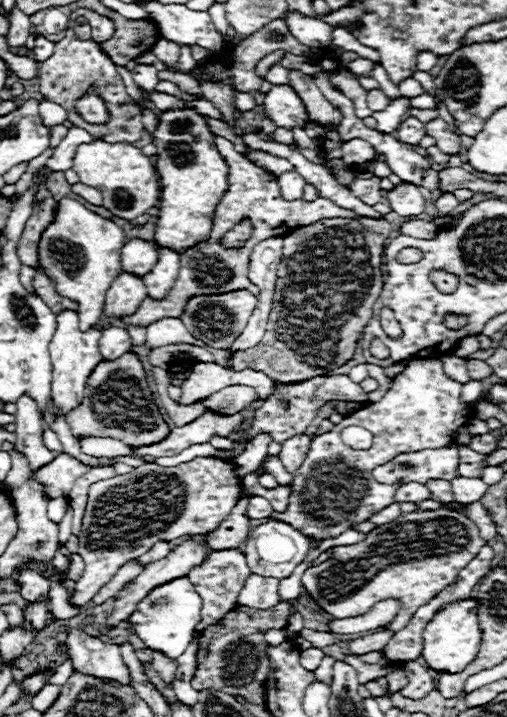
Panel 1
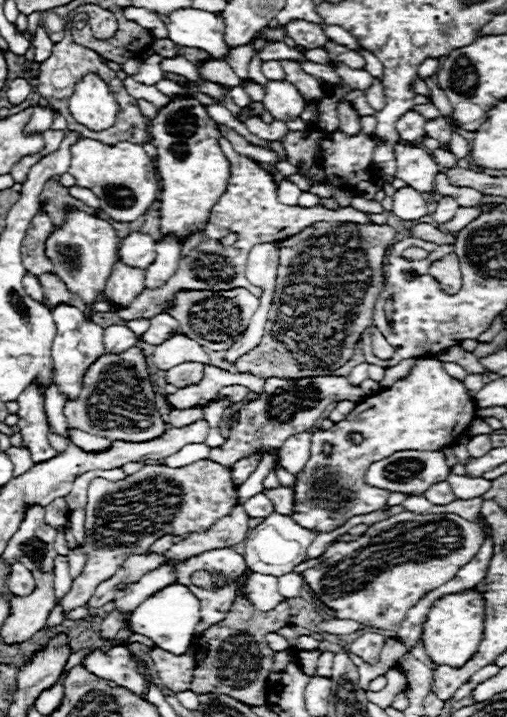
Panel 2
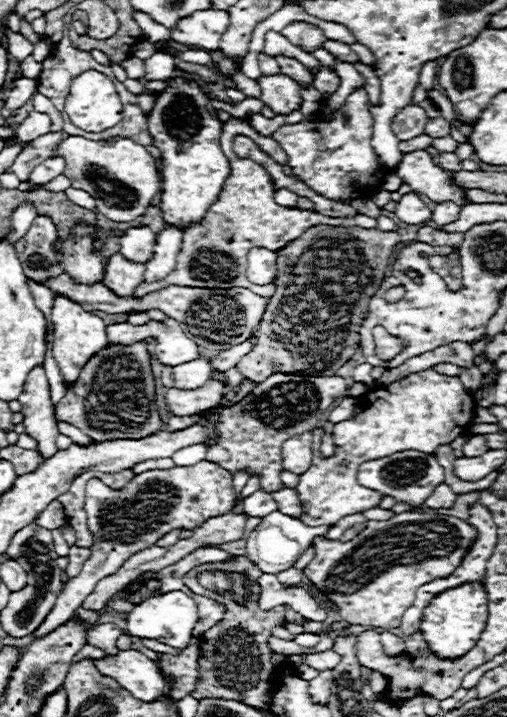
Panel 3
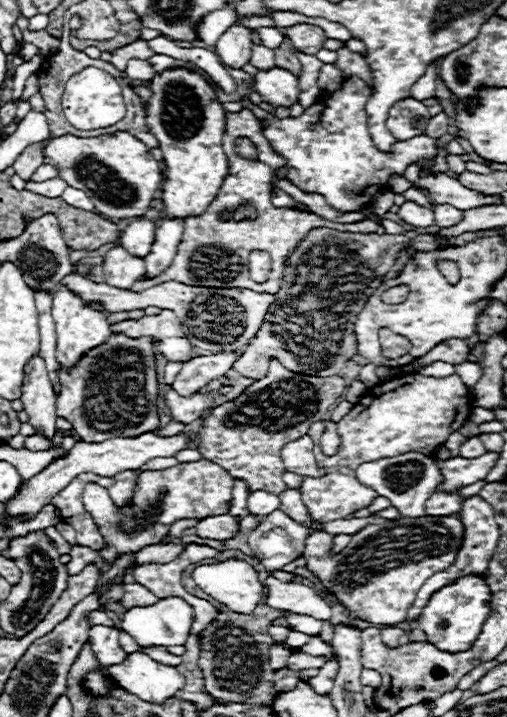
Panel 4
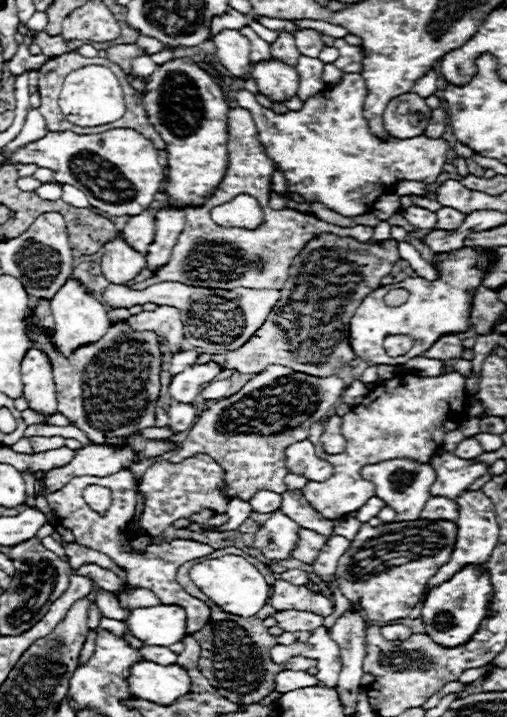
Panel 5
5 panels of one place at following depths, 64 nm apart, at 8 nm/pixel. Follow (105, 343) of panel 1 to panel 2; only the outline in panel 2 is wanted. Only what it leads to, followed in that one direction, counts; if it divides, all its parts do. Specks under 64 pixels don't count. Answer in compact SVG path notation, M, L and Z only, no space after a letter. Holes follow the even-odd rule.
M108 326L108 328L104 328L102 342L104 342L104 352L118 354L118 352L132 348L138 340L132 334L132 330L126 326Z

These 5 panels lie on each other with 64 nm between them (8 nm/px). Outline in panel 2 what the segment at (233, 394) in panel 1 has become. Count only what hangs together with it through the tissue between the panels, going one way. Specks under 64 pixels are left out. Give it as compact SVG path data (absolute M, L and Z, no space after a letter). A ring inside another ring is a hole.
M234 385L234 386L227 386L222 389L220 394L214 398L214 402L218 402L219 400L228 397L230 400L230 407L242 403L247 395L249 389L242 385Z

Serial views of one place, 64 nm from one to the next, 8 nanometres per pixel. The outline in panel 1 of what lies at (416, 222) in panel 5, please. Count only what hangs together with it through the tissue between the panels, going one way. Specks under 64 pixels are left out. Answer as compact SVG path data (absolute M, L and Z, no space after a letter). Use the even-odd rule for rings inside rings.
M410 182L396 184L390 192L386 192L386 198L390 208L400 216L418 216L425 211L425 202L434 202L428 189Z

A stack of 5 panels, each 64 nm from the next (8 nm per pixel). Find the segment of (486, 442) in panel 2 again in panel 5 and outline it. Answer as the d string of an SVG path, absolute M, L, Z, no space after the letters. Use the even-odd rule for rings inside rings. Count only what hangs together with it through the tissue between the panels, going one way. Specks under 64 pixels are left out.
M466 438L466 440L462 440L462 442L458 444L458 448L454 450L454 456L472 460L472 458L478 458L482 452L484 452L484 450L482 450L482 446L480 446L480 442L478 442L476 438Z

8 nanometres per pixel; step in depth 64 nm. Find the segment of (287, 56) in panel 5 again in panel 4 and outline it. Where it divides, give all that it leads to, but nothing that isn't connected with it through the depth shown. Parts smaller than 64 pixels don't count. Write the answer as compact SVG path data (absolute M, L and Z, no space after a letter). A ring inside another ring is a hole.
M288 38L284 40L284 44L282 44L280 48L276 48L276 50L274 50L274 56L276 56L276 64L278 64L280 68L284 68L284 70L292 72L294 76L298 76L298 74L300 74L302 64L300 64L300 62L298 62L298 58L294 56L294 46L290 44L290 40L288 40Z

